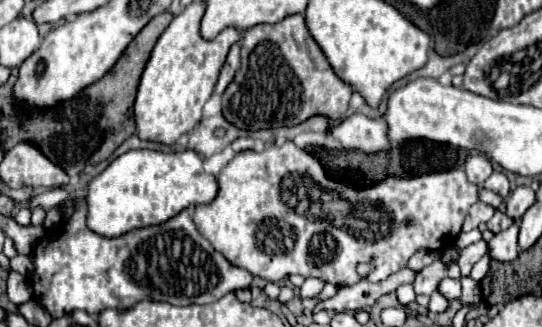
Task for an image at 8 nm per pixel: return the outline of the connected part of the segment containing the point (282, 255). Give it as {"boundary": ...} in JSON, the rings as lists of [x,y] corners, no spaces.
{"boundary":[[[286,140],[282,146],[268,144],[262,152],[238,152],[218,174],[218,184],[220,190],[216,200],[194,208],[194,224],[230,264],[244,268],[254,276],[266,278],[268,282],[278,282],[290,274],[302,274],[306,278],[322,278],[336,286],[348,286],[360,280],[356,270],[358,264],[372,264],[372,270],[366,278],[370,282],[382,282],[390,274],[404,268],[418,248],[436,252],[452,244],[460,234],[468,208],[478,202],[478,186],[466,178],[462,168],[430,172],[414,178],[388,176],[374,186],[356,188],[330,178],[316,156],[298,148],[290,140]]]}

